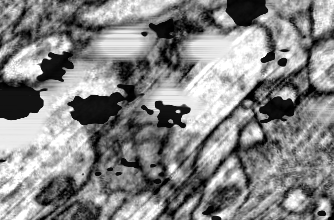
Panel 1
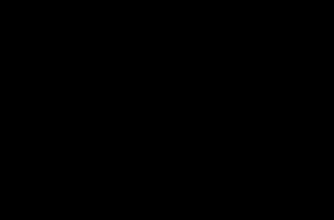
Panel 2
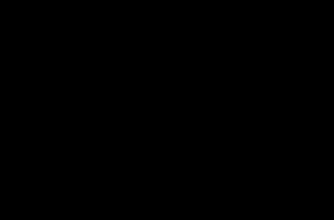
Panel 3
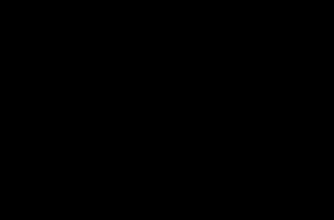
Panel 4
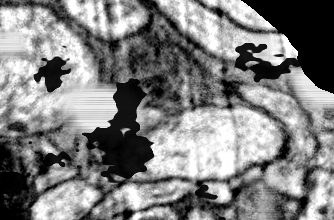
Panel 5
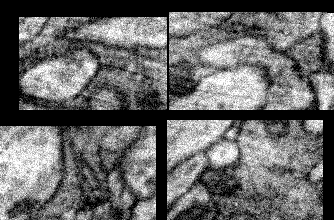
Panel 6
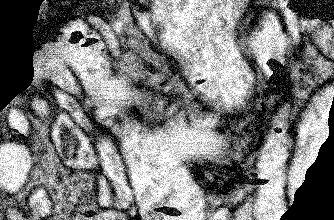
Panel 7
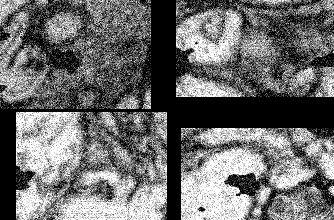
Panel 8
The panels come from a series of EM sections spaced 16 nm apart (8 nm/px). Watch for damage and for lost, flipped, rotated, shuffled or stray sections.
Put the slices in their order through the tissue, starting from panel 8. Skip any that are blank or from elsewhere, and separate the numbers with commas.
8, 5, 6, 1, 7

